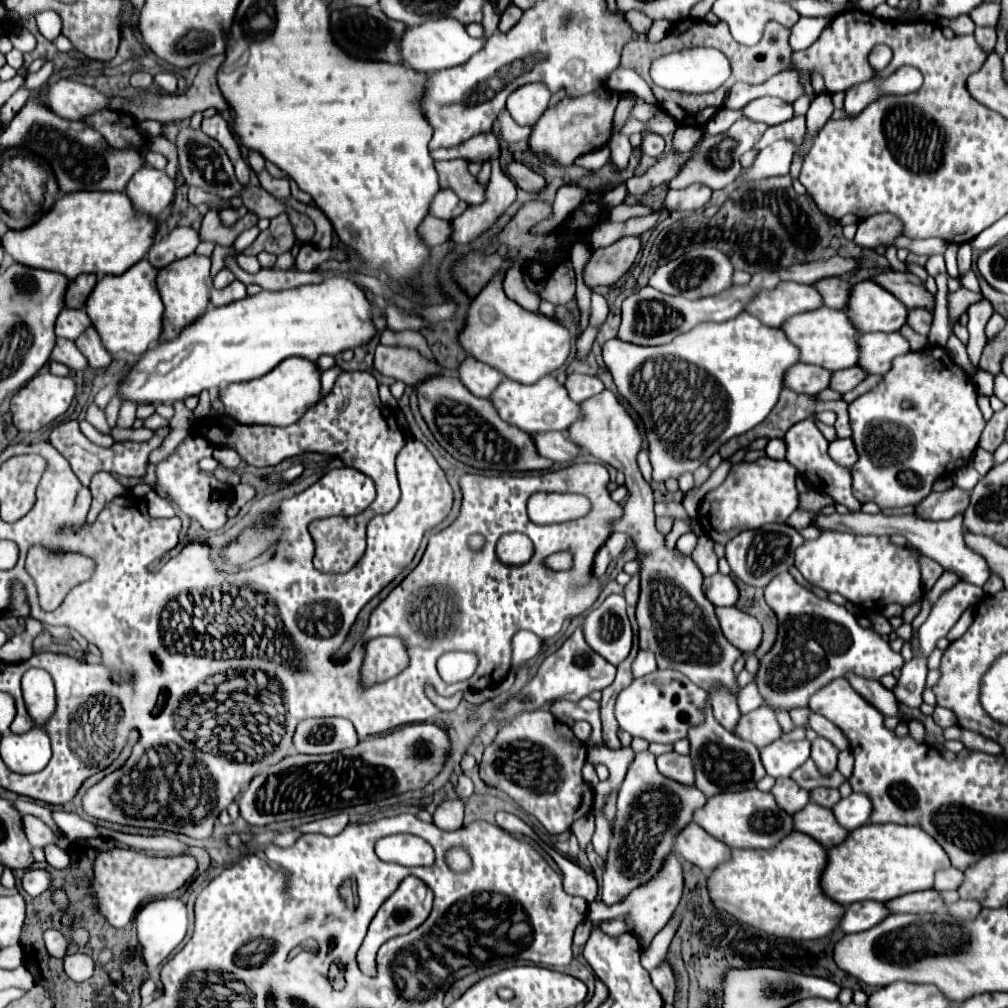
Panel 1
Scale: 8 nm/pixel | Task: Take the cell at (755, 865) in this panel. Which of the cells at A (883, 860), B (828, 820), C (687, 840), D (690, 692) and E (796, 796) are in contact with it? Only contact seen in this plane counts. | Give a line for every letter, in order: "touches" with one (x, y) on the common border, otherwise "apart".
A: touches (823, 886)
B: touches (812, 837)
C: touches (722, 864)
D: apart
E: apart

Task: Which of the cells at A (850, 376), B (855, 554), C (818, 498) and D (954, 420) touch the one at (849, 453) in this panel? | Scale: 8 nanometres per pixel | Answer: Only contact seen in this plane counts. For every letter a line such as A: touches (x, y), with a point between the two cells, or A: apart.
A: apart
B: apart
C: apart
D: touches (856, 450)

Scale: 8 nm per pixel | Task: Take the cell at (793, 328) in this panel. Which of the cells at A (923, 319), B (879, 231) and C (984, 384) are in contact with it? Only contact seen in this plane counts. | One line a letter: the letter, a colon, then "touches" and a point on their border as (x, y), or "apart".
A: apart
B: apart
C: apart

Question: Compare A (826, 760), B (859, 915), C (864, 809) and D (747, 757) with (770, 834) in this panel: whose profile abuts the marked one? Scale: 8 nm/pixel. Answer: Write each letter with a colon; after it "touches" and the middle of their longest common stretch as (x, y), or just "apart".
A: apart
B: apart
C: apart
D: touches (731, 791)

